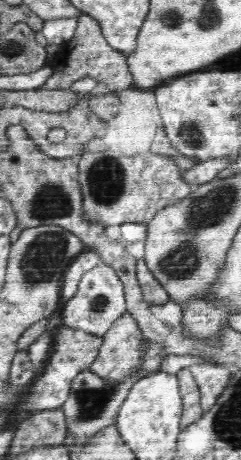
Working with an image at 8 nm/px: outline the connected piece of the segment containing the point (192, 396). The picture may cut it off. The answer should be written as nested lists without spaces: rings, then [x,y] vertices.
[[[183,368],[177,371],[179,379],[179,390],[182,398],[183,412],[180,419],[180,429],[184,430],[192,423],[196,423],[206,412],[200,405],[200,390],[197,389],[195,379],[189,368]]]

